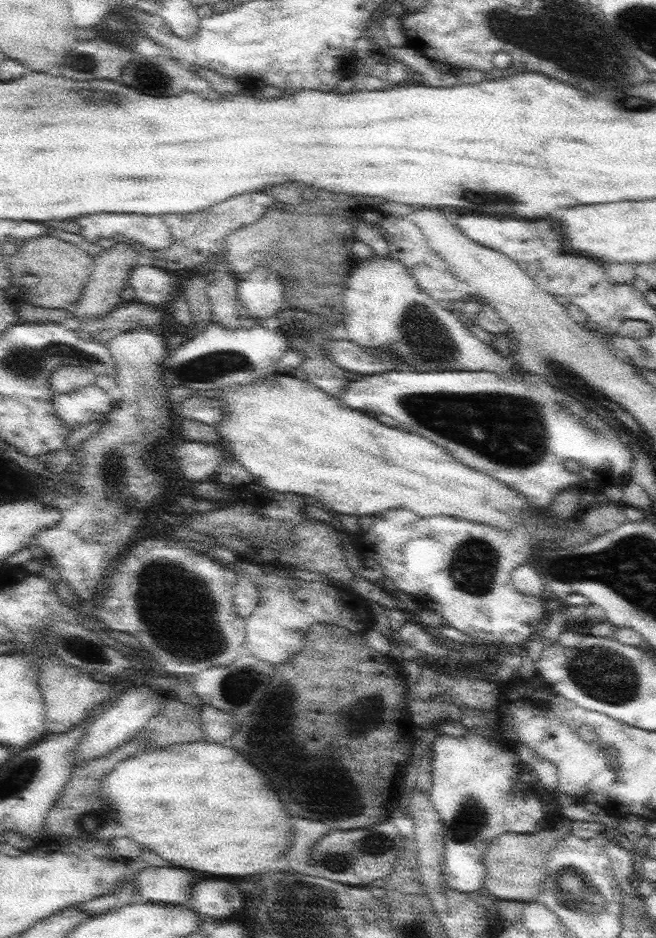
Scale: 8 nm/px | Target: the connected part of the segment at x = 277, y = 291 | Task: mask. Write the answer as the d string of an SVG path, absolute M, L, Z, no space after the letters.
M267 264L257 266L251 274L239 278L239 302L243 312L249 312L255 318L269 318L273 316L277 310L283 310L283 284L279 282L279 276L275 274L275 270Z

